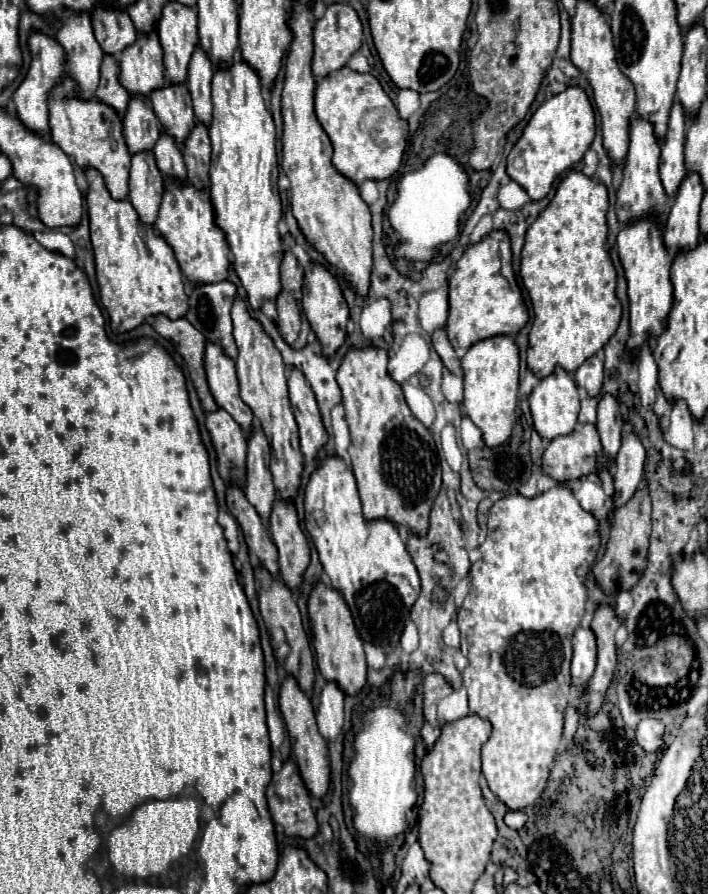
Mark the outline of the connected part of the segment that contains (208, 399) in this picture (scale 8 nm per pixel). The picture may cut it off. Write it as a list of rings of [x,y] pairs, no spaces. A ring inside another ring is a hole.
[[[156,316],[152,320],[152,328],[166,340],[170,340],[174,344],[174,348],[182,354],[188,372],[190,372],[190,380],[200,396],[202,408],[206,412],[216,412],[218,406],[208,390],[208,382],[206,382],[206,374],[204,374],[204,348],[206,348],[206,340],[202,336],[202,332],[196,332],[196,328],[192,328],[192,324],[188,324],[186,318],[180,320],[168,320],[166,316]]]

